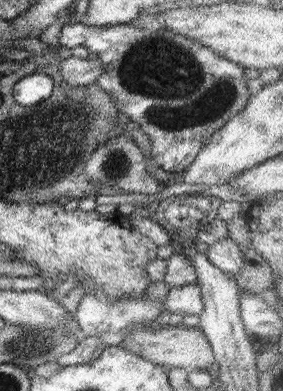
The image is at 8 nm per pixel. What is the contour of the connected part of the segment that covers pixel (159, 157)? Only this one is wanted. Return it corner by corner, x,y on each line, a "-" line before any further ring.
81,21
64,24
59,43
65,52
77,45
85,45
89,51
99,54
99,59
104,63
104,74
96,84
111,95
121,113
127,115
131,122
137,123
149,136
153,161
166,172
176,174
189,169
211,137
222,129
231,117
243,111
253,95
247,89
249,81
244,76
244,67
217,55
202,43
173,33
170,29
151,32
147,28
135,28
131,24
95,27

